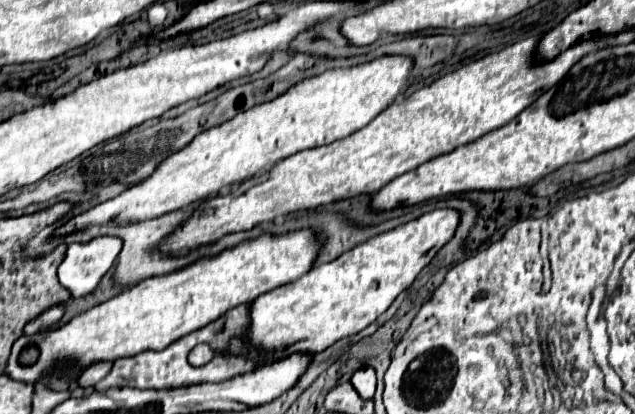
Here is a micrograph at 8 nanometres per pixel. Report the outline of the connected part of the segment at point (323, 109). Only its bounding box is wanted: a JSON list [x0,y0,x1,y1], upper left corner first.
[54,57,412,235]

